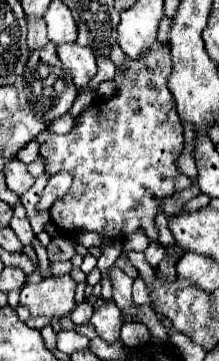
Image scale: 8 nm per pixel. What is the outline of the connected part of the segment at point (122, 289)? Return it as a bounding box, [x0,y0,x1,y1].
[109,266,137,320]

